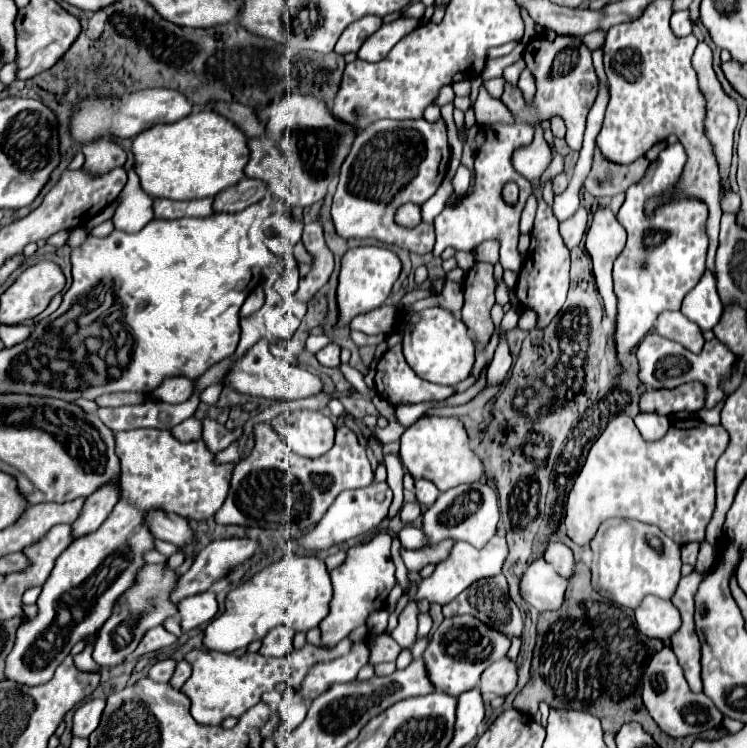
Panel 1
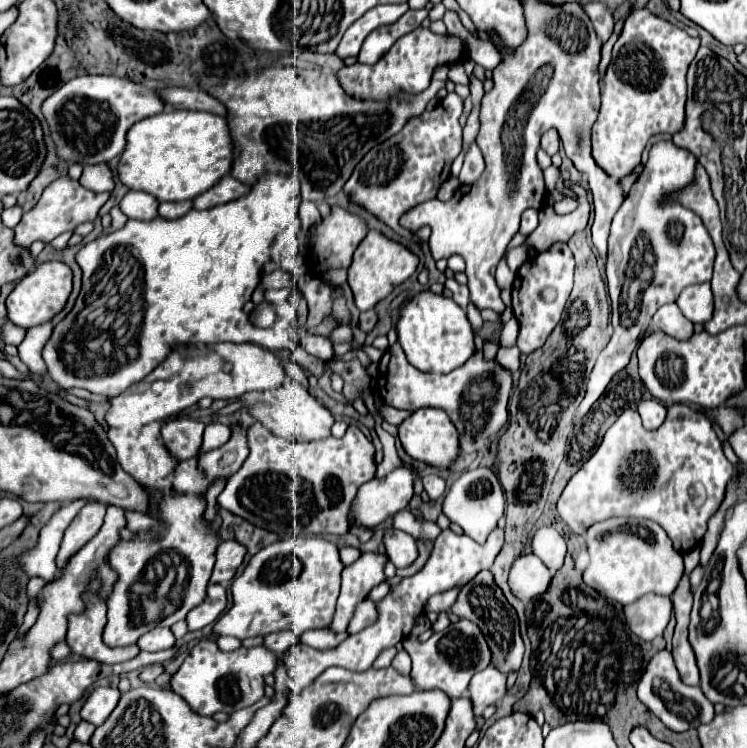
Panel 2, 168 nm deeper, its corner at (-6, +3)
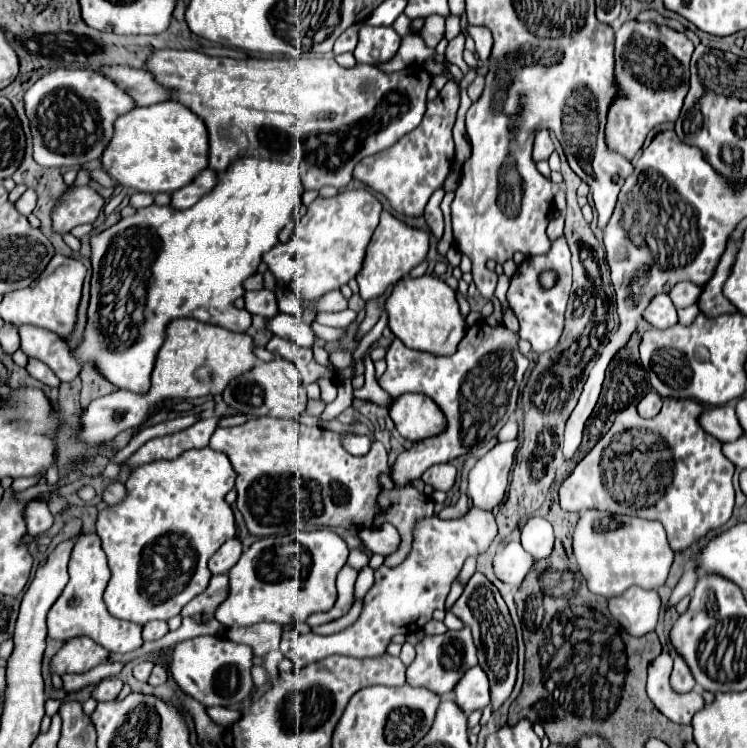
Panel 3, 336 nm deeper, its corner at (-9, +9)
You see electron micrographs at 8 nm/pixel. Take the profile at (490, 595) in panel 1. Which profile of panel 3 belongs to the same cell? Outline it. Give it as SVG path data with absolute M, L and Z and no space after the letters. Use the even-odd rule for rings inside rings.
M475 573L469 583L465 585L463 595L451 607L451 613L459 617L473 635L473 643L477 647L477 659L481 669L489 677L491 685L491 711L495 713L503 701L511 695L515 677L517 677L517 641L515 641L515 627L511 623L511 615L507 611L505 601L501 599L497 587L481 573Z

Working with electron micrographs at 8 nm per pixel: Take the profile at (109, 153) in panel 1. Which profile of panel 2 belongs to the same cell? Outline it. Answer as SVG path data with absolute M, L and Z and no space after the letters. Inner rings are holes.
M96 163L96 165L84 167L80 183L82 183L82 187L86 187L90 191L112 191L114 189L114 177L106 163Z

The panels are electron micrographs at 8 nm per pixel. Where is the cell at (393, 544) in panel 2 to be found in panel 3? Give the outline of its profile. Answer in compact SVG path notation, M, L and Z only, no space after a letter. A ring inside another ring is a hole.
M381 525L377 529L361 529L359 539L365 545L365 549L369 549L371 553L379 553L383 557L393 553L399 541L397 529L393 529L393 525Z

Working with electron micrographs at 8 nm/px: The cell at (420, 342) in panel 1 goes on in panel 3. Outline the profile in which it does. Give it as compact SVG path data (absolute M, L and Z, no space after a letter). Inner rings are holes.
M423 275L423 277L417 277L417 279L405 277L405 279L397 281L393 291L385 299L385 311L387 311L387 317L389 317L387 325L393 331L393 335L397 339L401 339L409 349L421 349L421 351L427 351L427 353L437 353L437 355L453 353L453 349L457 349L457 345L459 345L459 341L461 341L461 337L465 335L465 329L467 329L465 319L459 313L459 305L457 305L453 289L441 277L435 277L435 275Z

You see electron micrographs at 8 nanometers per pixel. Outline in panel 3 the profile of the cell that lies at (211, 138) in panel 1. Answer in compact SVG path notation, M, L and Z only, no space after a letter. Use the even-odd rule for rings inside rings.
M161 101L149 107L135 107L113 123L113 137L101 155L103 169L123 187L143 193L173 193L207 167L207 133L201 119L177 105Z

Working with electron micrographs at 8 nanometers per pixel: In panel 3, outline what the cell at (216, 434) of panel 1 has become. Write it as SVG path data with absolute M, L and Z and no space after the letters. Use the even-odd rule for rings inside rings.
M203 447L203 449L189 449L189 451L183 451L179 457L175 459L161 459L161 461L151 461L151 463L145 463L145 465L139 465L135 469L131 469L131 475L129 479L125 481L125 489L127 489L127 495L117 503L117 505L109 505L105 509L101 509L97 513L97 523L95 523L95 529L97 529L97 535L101 537L101 543L103 543L103 551L107 553L107 559L109 559L109 565L111 565L111 581L105 589L105 605L109 609L111 615L119 617L119 619L127 619L127 621L135 621L139 625L145 625L147 621L153 621L153 619L161 619L161 621L167 621L175 615L181 613L181 609L193 599L197 597L197 593L203 593L209 585L209 579L211 579L211 571L207 569L207 561L209 557L227 541L227 539L233 539L235 537L235 515L231 511L231 507L227 505L225 501L225 495L235 487L235 475L233 473L233 467L229 465L229 459L223 455L223 453L215 453L213 449L209 447Z

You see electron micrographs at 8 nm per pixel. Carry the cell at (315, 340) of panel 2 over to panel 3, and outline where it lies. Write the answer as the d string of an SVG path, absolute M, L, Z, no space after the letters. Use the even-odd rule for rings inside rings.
M277 313L275 317L267 319L267 329L283 339L289 339L301 347L313 347L315 343L315 335L311 331L311 327L307 323L303 323L299 317L295 315L287 315L287 313Z

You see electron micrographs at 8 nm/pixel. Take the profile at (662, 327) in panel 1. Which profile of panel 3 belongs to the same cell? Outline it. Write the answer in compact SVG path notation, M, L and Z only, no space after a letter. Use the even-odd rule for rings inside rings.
M657 295L643 313L645 321L655 329L667 329L677 323L677 309L669 301L669 295Z

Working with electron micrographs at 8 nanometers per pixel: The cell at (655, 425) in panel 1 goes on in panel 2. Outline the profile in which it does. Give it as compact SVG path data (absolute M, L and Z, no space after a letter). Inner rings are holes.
M656 399L642 400L638 404L638 413L642 417L644 427L652 431L652 429L658 429L664 423L668 409L666 409L664 403L660 403Z

